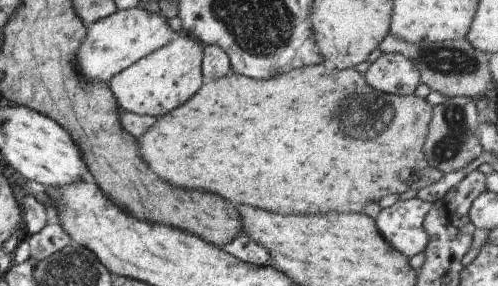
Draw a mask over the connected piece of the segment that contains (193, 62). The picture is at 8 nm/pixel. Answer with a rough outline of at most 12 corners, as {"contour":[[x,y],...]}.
{"contour":[[177,36],[110,79],[121,111],[158,119],[206,82]]}

